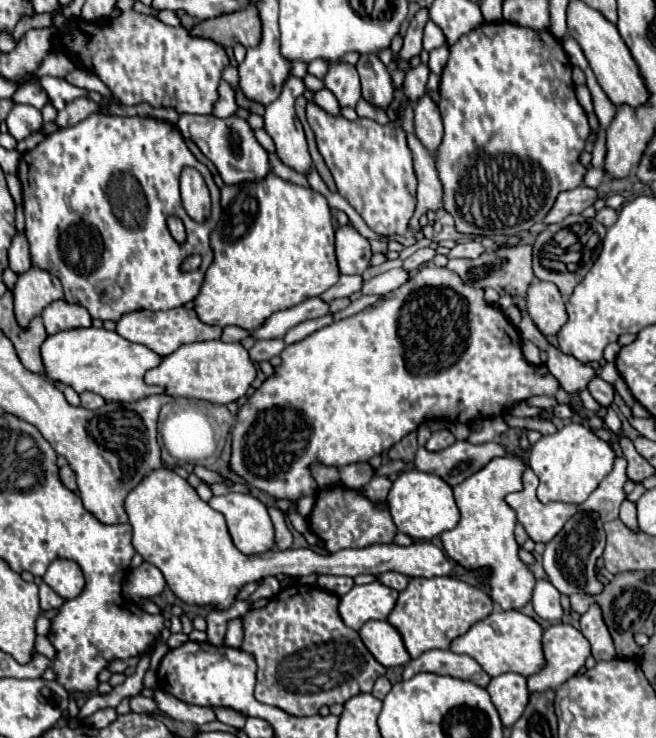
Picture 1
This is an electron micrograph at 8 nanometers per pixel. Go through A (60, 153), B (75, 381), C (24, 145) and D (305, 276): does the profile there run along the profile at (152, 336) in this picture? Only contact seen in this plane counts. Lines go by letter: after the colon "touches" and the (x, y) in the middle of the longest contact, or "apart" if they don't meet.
A: touches (149, 310)
B: touches (138, 343)
C: apart
D: touches (204, 322)

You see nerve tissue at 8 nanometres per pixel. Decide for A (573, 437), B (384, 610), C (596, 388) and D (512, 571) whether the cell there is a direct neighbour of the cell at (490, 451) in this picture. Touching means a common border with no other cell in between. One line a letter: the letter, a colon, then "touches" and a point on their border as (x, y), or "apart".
A: apart
B: apart
C: apart
D: touches (480, 469)

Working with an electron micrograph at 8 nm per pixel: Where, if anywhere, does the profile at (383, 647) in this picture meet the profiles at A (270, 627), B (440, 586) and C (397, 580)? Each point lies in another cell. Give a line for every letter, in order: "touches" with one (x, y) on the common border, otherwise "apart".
A: touches (369, 651)
B: touches (401, 637)
C: apart

